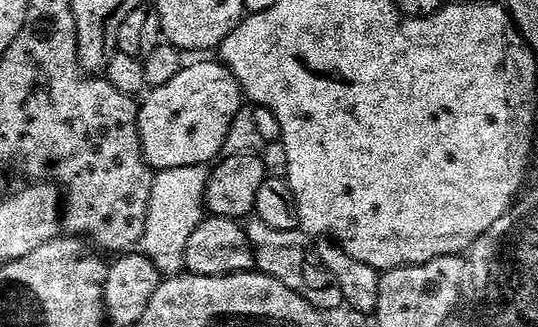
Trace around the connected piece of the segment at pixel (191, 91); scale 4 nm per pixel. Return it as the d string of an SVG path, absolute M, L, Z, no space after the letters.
M219 60L192 62L189 66L188 63L181 65L178 76L166 80L166 84L151 87L143 98L136 112L136 124L144 159L153 171L211 163L211 158L225 149L223 146L228 138L228 129L231 128L232 121L240 110L240 102L242 103L240 86L232 73L224 67L224 63Z

